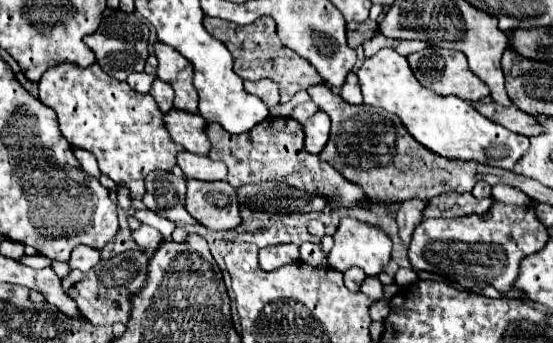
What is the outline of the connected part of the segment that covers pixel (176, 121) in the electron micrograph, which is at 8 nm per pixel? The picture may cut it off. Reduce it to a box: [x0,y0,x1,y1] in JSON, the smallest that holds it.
[165,109,211,155]

